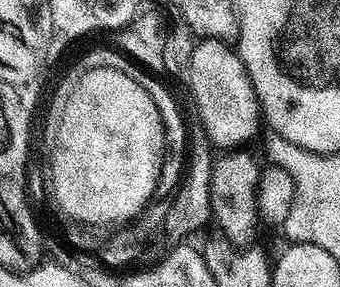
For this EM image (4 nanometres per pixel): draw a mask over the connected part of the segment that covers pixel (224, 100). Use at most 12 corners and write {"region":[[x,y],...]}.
{"region":[[214,38],[189,65],[196,117],[214,147],[262,121],[240,54]]}

